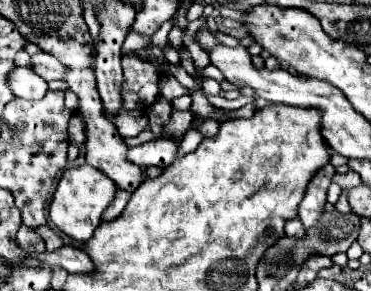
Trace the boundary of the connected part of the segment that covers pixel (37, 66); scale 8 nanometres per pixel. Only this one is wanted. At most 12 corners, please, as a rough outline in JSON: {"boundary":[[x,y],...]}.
{"boundary":[[45,52],[29,66],[45,82],[63,80],[65,68]]}

